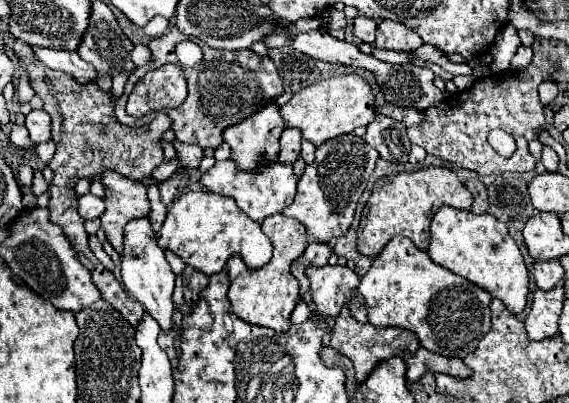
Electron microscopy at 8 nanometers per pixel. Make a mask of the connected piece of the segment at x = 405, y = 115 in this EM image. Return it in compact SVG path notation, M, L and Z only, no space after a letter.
M385 104L385 106L379 106L377 112L381 114L387 114L407 126L413 126L413 124L421 124L421 120L425 120L425 112L417 112L415 108L401 108L401 106L393 106L393 104Z

